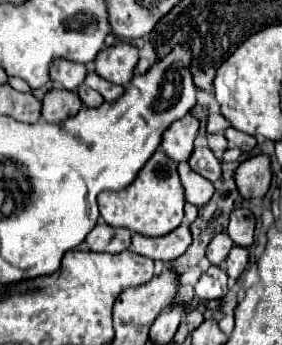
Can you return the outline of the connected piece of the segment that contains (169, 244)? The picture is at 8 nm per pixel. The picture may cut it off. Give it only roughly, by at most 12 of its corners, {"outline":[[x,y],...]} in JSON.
{"outline":[[188,222],[166,236],[134,234],[130,252],[172,262],[190,244]]}

